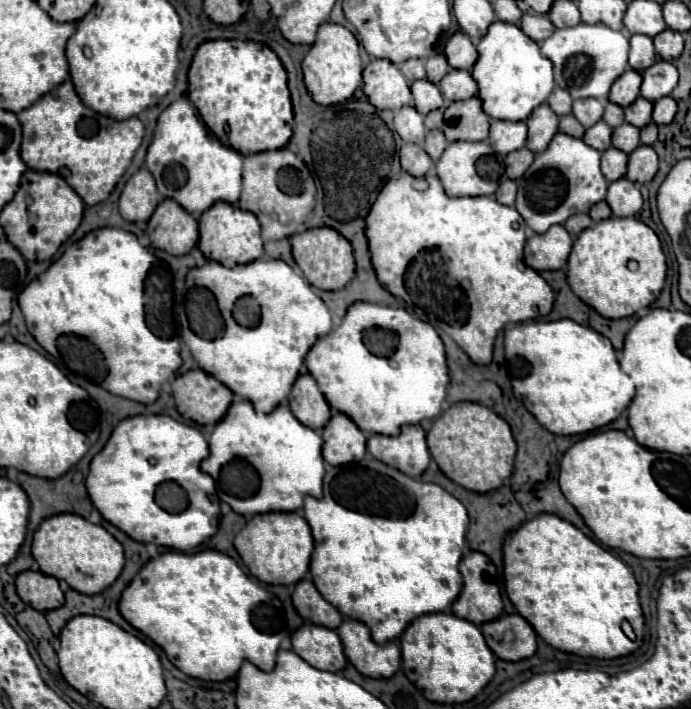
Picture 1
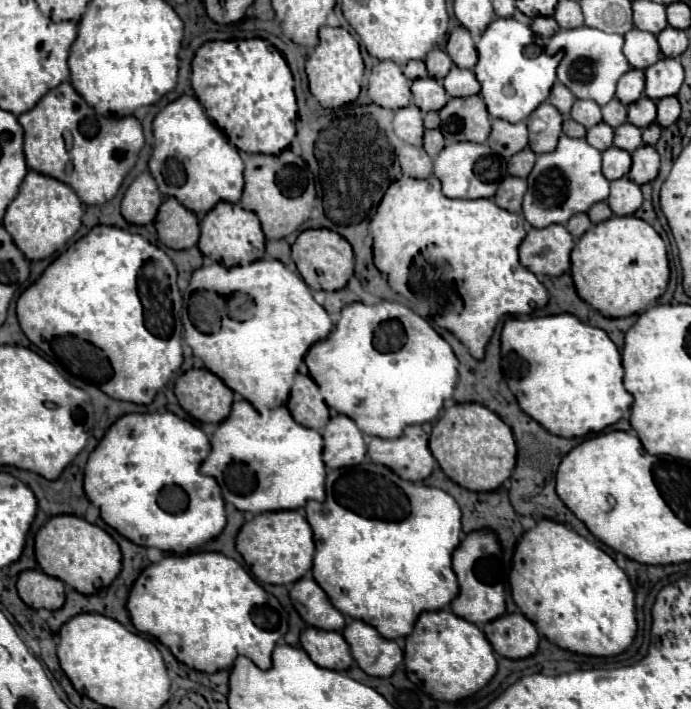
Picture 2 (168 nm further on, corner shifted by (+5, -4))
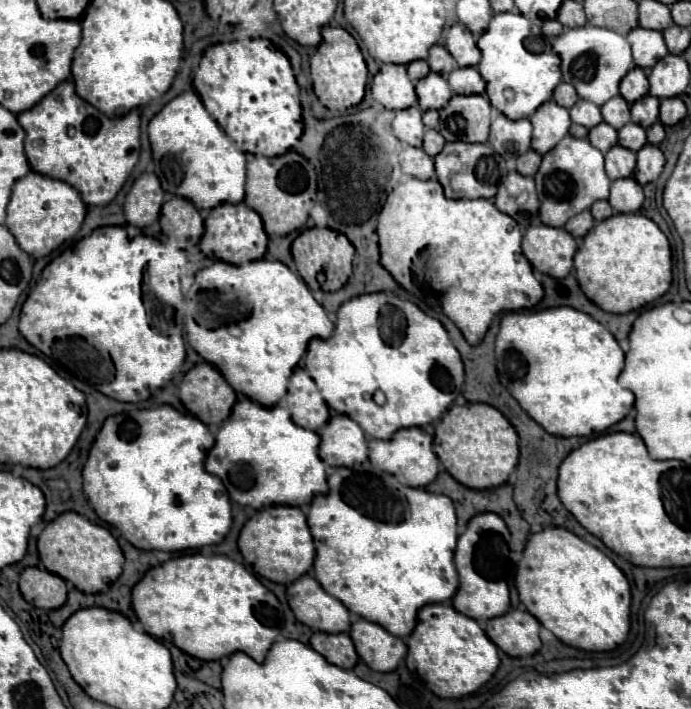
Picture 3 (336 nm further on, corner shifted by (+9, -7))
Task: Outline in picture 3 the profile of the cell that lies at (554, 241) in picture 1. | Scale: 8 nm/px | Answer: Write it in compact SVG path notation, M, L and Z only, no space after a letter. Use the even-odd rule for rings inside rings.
M531 226L523 236L521 248L535 270L553 278L565 278L573 268L577 244L565 228Z

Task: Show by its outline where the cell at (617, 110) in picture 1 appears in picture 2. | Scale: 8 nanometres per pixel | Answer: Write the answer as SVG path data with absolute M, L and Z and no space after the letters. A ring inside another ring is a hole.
M611 99L605 107L601 107L601 113L603 113L603 121L611 127L619 127L627 121L627 107L617 99Z

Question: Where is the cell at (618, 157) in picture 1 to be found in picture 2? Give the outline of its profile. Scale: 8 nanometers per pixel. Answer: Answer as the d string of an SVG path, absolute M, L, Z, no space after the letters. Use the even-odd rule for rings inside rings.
M613 145L603 153L603 175L609 181L627 177L629 169L631 169L631 153L627 153L625 149Z

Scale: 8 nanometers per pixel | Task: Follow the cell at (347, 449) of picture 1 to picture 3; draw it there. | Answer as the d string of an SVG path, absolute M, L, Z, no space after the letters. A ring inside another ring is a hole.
M331 416L331 420L319 430L319 436L319 456L325 466L353 466L367 460L365 434L349 416Z

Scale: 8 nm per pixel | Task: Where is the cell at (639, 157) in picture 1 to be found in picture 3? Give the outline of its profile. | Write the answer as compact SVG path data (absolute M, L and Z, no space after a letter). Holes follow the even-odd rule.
M645 144L639 152L637 152L637 166L633 172L633 178L645 186L647 182L653 182L659 178L661 170L663 170L665 158L661 154L659 148L655 148L653 144Z

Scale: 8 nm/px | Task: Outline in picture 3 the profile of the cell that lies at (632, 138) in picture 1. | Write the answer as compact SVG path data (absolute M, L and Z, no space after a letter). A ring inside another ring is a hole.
M633 122L625 124L625 126L619 130L619 144L621 144L623 148L629 148L629 150L637 152L645 142L647 142L647 138L645 138L645 128L641 128L641 126L633 124Z

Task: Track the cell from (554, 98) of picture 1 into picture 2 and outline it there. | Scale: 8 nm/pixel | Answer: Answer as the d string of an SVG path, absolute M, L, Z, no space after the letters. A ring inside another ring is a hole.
M555 83L553 85L553 91L551 91L551 97L549 97L549 103L551 105L555 105L565 117L569 115L569 111L571 111L571 107L573 107L573 103L575 103L575 95L563 85L563 83Z

